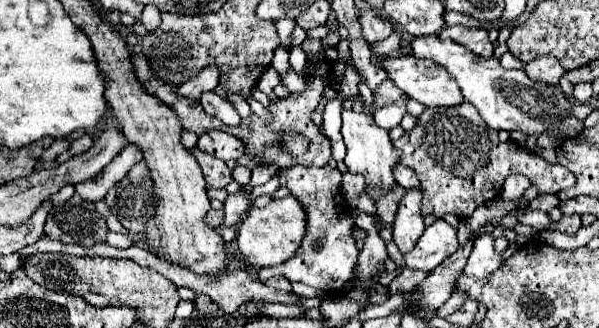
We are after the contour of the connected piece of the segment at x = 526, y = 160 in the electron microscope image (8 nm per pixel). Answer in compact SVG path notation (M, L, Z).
M466 101L456 107L426 109L418 117L417 125L406 131L394 147L402 151L400 163L410 167L420 179L424 193L424 217L434 215L436 219L442 219L448 213L462 219L470 217L476 207L500 195L504 179L512 173L526 175L540 189L540 193L560 193L576 181L566 167L548 163L516 141L502 143L498 139L498 131L486 127L478 111L474 111L474 107Z

